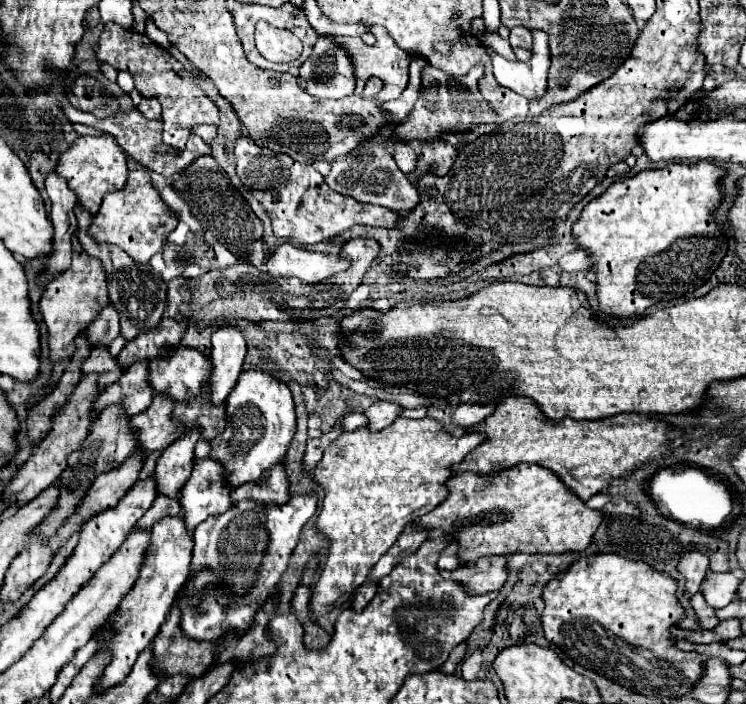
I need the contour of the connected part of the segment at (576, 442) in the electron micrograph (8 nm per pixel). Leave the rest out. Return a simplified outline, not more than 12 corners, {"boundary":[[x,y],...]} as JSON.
{"boundary":[[509,397],[453,475],[519,463],[581,501],[671,453],[665,421],[621,413],[551,421]]}

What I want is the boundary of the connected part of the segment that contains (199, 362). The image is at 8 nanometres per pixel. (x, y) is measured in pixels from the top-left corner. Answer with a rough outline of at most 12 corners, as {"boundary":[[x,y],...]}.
{"boundary":[[179,347],[149,363],[149,385],[175,403],[201,393],[211,363]]}

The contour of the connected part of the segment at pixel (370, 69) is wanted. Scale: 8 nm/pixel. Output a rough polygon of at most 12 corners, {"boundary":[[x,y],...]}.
{"boundary":[[373,25],[373,47],[339,37],[355,63],[357,89],[369,77],[403,91],[409,55]]}

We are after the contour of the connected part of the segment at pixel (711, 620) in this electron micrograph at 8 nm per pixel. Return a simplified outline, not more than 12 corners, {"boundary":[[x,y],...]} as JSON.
{"boundary":[[701,593],[691,597],[701,629],[711,629],[719,623],[715,609],[705,603]]}

